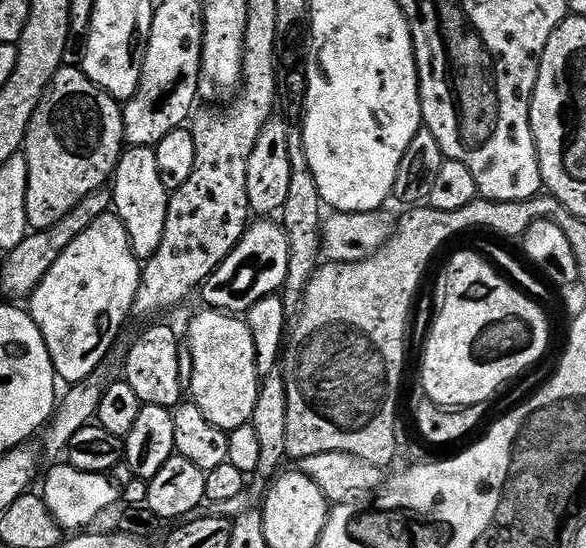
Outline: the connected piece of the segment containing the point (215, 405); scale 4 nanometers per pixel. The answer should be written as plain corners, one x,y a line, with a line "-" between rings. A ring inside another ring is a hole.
201,309
201,312
193,319
189,327
189,338
187,344
194,357
194,372
191,373
190,383
187,386
191,396
191,402
197,406
215,425
225,432
234,431
252,421
252,414
255,413
255,405
260,395
263,376
257,371
255,361
255,341
251,337
251,329
244,318
230,315
223,311
212,309

